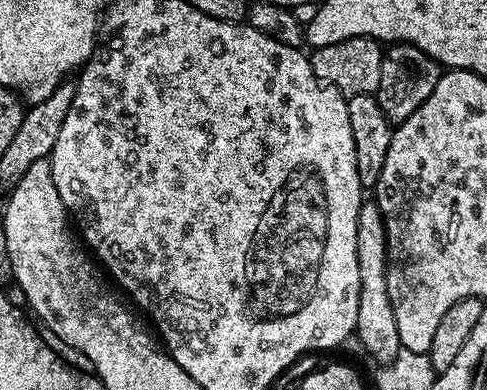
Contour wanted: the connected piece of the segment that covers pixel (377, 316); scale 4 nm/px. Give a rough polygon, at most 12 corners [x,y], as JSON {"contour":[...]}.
{"contour":[[375,201],[358,213],[354,334],[389,361],[400,351],[386,293],[388,239]]}

